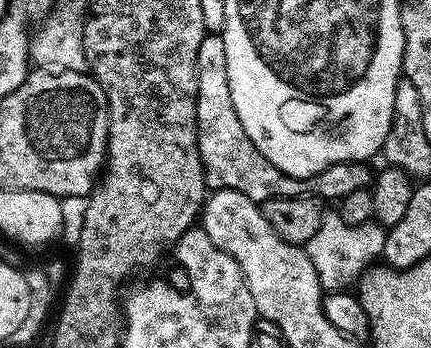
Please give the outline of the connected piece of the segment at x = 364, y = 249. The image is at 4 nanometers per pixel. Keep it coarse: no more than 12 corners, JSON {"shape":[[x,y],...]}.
{"shape":[[324,212],[303,245],[322,290],[348,290],[384,254],[386,228]]}

